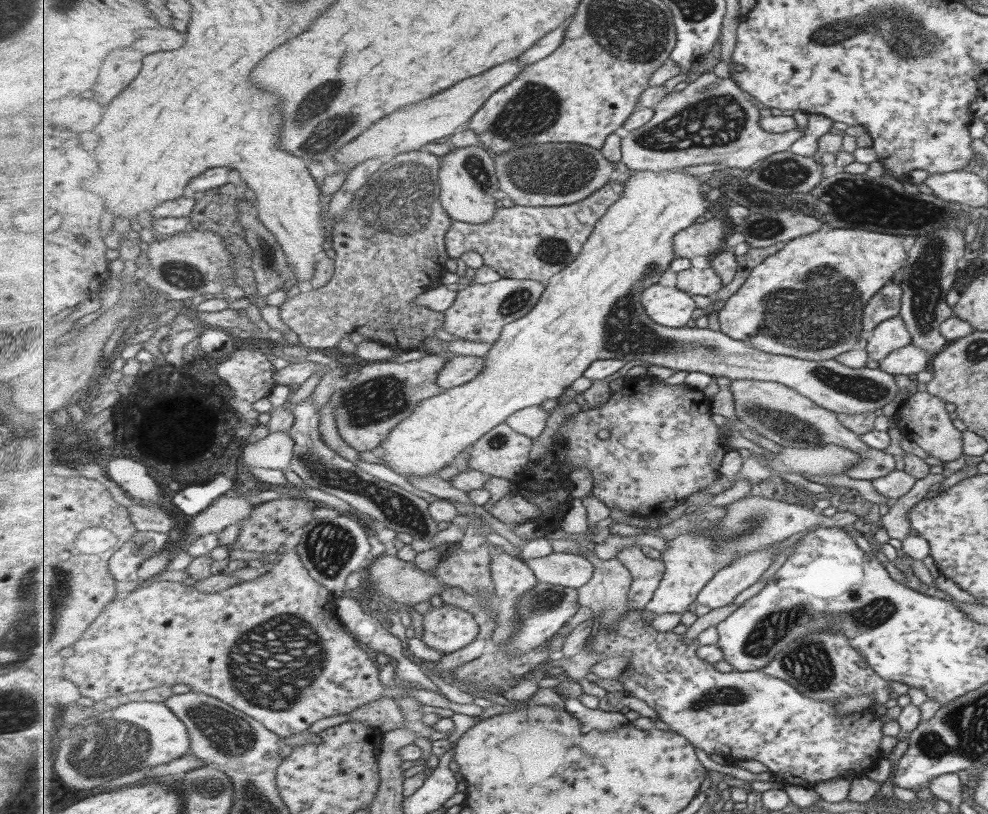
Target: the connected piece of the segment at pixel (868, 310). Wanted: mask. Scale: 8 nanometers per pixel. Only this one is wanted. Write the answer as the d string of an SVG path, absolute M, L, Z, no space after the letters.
M894 282L883 286L874 294L864 307L864 330L872 330L881 322L898 315L901 309L902 295L901 285L895 285Z

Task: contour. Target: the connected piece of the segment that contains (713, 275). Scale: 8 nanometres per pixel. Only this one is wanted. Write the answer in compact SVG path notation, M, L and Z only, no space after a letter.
M689 268L678 273L677 286L690 294L712 297L722 290L723 278L714 268Z

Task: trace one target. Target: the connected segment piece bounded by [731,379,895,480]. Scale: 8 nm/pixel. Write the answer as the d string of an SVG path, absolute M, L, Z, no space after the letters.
M740 379L734 380L731 384L731 388L736 404L736 415L741 418L742 422L746 424L747 427L752 430L757 429L757 432L764 437L784 447L814 448L815 446L830 443L843 446L851 451L856 451L861 456L861 460L859 460L857 464L853 464L847 472L850 478L855 478L856 480L874 480L875 478L886 476L895 470L894 455L868 446L858 434L845 428L837 419L837 413L819 407L815 402L802 396L801 392L790 388L787 384L770 380Z

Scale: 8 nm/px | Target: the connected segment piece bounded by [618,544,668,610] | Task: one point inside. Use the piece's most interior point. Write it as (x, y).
(649, 574)

